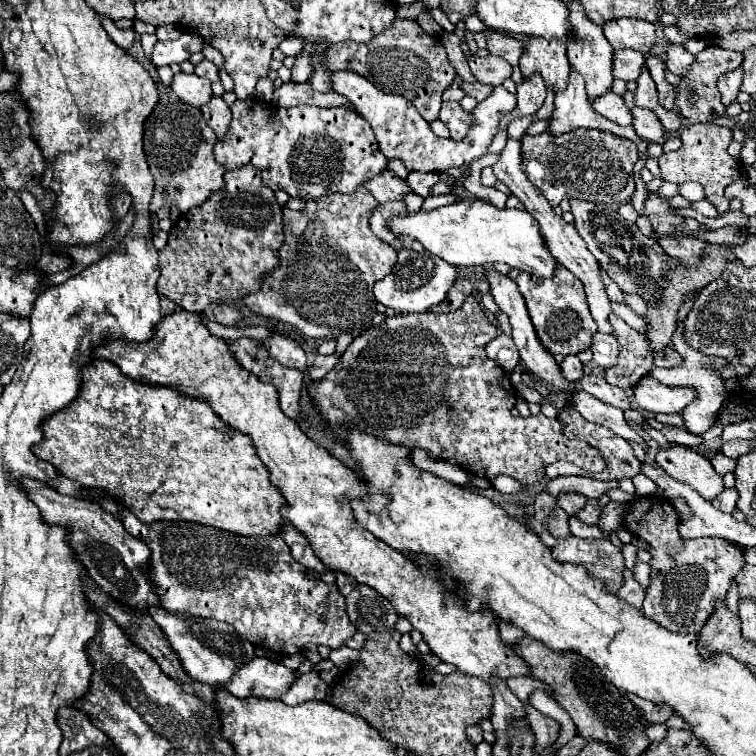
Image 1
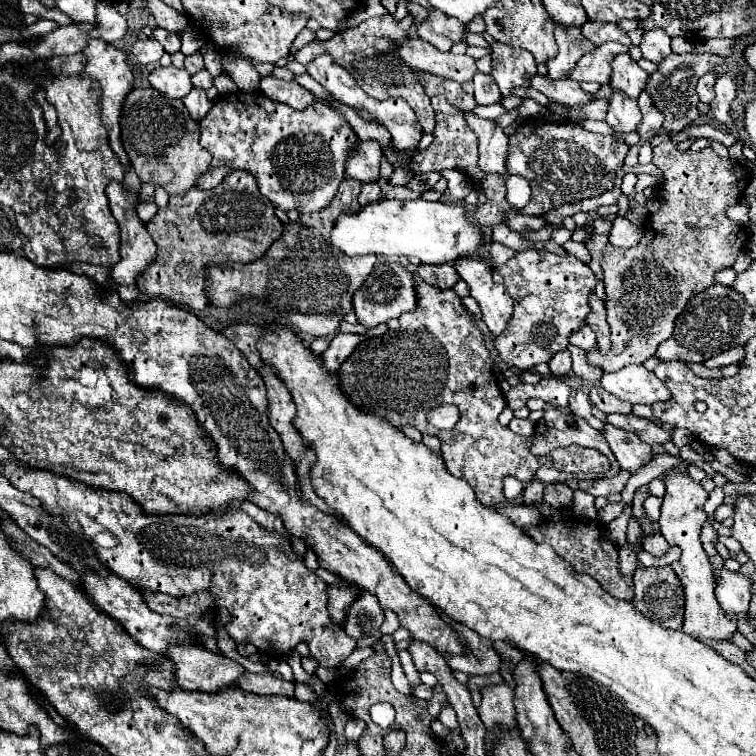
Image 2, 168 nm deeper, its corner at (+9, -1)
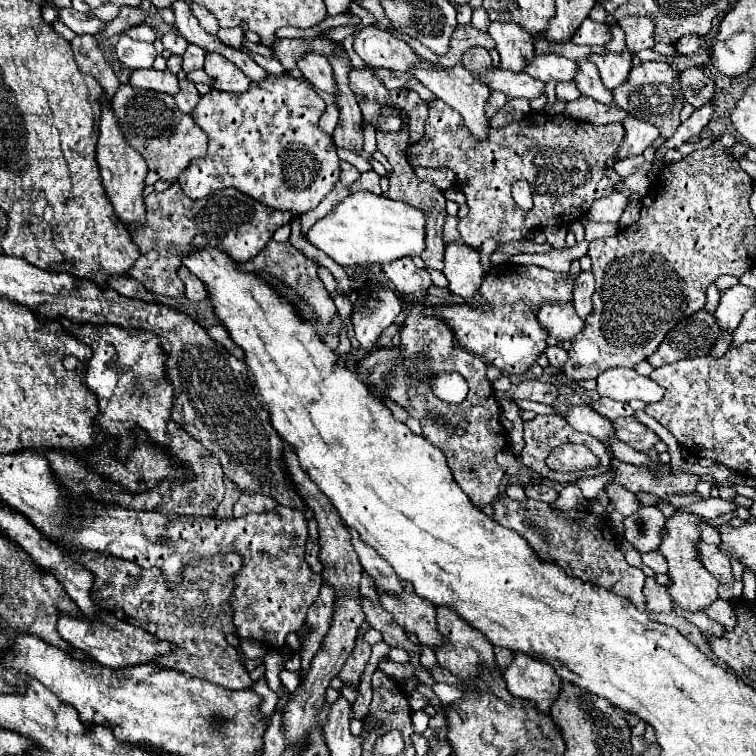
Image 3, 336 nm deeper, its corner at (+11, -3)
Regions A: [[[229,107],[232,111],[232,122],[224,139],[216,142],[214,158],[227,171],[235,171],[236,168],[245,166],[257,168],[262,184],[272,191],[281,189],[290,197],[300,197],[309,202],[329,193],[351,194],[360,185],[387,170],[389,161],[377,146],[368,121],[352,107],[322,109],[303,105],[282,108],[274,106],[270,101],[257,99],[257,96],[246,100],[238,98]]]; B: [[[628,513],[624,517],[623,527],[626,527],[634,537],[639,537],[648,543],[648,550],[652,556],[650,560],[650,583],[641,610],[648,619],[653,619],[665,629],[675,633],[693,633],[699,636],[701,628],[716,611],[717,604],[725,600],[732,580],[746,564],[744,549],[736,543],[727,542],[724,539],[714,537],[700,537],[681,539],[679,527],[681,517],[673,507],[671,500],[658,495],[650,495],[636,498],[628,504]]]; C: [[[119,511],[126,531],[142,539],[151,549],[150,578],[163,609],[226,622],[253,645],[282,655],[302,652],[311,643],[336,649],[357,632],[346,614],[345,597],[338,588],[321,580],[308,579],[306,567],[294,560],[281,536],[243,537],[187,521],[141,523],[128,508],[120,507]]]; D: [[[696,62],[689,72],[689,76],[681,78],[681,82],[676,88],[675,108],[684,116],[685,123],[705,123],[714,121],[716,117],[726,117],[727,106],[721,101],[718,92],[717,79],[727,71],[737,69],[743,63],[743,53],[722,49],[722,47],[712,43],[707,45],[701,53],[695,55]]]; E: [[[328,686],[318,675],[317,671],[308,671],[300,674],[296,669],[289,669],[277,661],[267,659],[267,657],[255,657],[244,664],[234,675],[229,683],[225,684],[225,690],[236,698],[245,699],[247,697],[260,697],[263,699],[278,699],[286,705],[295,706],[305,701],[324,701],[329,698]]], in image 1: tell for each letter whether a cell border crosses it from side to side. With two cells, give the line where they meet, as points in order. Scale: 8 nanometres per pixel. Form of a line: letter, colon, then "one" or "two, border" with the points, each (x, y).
A: one
B: one
C: one
D: one
E: two, border (301, 675), (288, 688), (279, 699)

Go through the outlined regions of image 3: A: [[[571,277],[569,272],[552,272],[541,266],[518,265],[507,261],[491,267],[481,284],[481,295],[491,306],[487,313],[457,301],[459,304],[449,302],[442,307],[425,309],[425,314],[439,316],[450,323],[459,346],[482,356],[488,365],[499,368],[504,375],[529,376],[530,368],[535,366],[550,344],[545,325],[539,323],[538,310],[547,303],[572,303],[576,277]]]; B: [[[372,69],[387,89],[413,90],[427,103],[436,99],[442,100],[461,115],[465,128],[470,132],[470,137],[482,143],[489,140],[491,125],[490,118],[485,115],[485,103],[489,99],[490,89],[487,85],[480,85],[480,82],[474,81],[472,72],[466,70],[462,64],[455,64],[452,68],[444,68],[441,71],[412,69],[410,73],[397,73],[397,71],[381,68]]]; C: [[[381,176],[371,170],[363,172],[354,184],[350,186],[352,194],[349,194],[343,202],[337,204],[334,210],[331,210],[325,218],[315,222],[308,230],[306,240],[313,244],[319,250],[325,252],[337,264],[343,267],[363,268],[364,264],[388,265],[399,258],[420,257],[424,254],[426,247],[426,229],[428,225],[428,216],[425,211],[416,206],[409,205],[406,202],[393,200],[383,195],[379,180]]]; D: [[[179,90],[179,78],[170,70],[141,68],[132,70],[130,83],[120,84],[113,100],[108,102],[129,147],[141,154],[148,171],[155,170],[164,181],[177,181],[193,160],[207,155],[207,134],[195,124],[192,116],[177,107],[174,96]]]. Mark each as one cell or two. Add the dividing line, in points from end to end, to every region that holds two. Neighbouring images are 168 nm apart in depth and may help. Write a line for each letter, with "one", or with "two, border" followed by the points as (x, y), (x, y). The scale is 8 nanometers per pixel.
A: one
B: two, border (410, 73), (424, 85), (436, 98)
C: two, border (352, 193), (358, 189), (364, 189), (375, 194), (382, 194)
D: two, border (129, 83), (137, 87), (169, 93), (173, 97)

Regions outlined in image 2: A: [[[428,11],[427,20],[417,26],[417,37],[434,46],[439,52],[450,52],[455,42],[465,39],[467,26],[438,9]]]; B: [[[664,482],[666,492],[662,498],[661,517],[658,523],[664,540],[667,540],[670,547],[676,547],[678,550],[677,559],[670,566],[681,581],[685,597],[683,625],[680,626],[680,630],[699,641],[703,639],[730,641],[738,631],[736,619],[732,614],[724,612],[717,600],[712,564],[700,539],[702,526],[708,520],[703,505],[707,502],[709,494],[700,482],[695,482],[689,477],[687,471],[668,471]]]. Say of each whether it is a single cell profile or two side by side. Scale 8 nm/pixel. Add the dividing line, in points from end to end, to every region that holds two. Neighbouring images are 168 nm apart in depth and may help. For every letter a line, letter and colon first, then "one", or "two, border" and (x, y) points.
A: one
B: one

